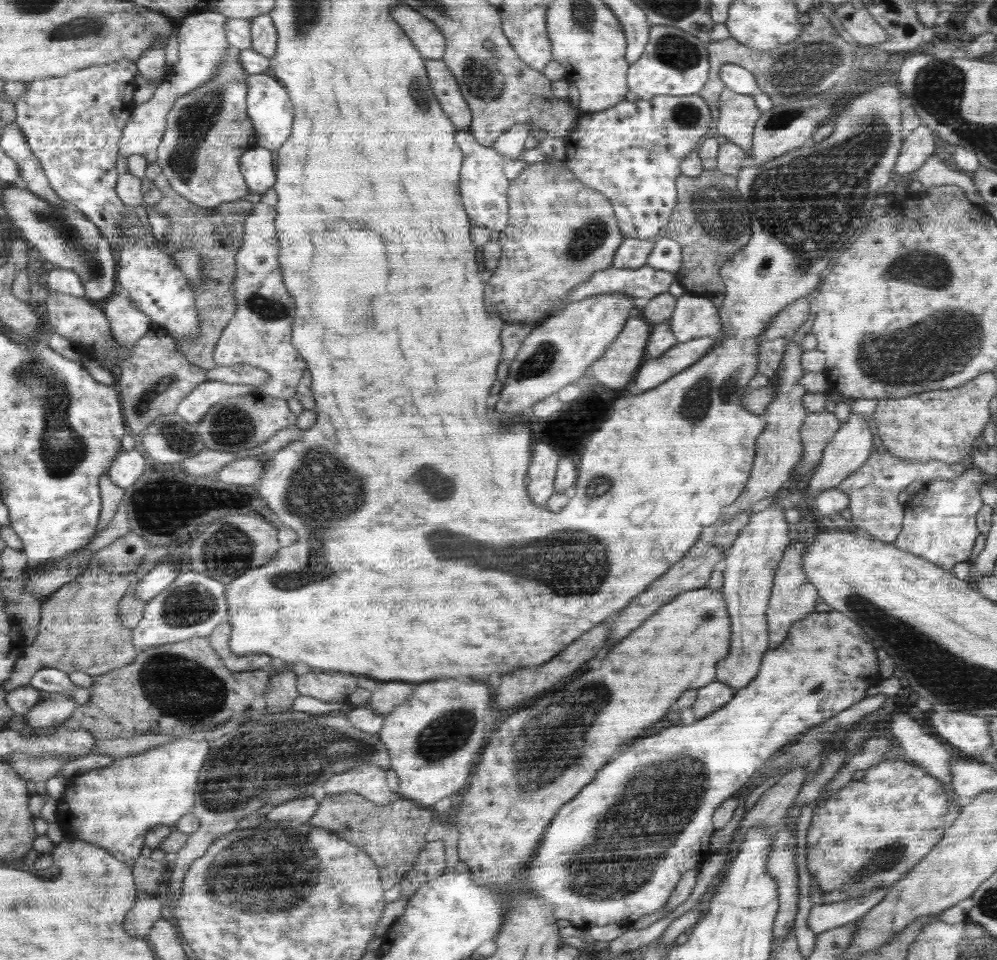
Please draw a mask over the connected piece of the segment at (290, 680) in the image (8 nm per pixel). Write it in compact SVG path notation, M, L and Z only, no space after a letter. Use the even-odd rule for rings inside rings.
M293 670L272 672L270 692L264 694L269 712L283 713L291 711L293 701L300 696L296 687L298 675Z

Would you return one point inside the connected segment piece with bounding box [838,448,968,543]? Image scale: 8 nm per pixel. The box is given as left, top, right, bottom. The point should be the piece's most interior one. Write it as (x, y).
(873, 489)

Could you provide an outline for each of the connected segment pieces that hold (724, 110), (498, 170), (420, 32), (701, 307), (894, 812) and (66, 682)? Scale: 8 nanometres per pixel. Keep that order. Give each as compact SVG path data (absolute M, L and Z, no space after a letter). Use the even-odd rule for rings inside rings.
M725 88L719 97L719 114L714 133L721 142L738 144L747 155L752 152L752 138L758 120L763 116L758 102L751 95L738 94Z
M468 129L460 130L455 135L455 141L464 154L464 190L460 190L460 194L464 194L464 206L468 206L468 214L472 214L476 224L491 232L505 231L510 224L510 200L507 199L510 181L503 171L506 158L494 148L484 147Z
M402 2L392 7L392 18L407 32L408 38L425 60L444 57L447 40L440 34L434 22L430 22L419 11L412 10L412 7Z
M685 292L676 298L670 327L678 343L693 338L719 336L723 330L718 309L708 296Z
M882 760L880 763L871 766L866 769L864 776L860 780L850 781L844 788L838 790L833 794L822 794L824 798L820 796L820 800L816 802L817 807L814 807L814 814L812 816L811 824L807 829L807 848L806 848L806 861L810 876L815 877L818 885L822 891L823 903L826 904L832 902L846 901L852 899L852 897L862 896L864 893L868 893L878 888L891 888L896 881L903 878L905 874L910 870L914 869L931 849L936 844L939 844L942 840L942 832L944 832L944 816L946 816L946 794L944 794L944 788L942 784L936 780L932 775L928 775L927 772L918 767L916 764L908 762L908 760Z
M43 667L31 681L31 685L48 693L68 693L79 705L89 704L93 694L91 689L80 689L70 679L70 675L56 667Z

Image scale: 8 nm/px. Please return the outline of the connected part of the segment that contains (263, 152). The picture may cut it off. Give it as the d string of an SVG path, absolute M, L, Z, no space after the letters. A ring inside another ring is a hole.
M257 145L246 150L240 158L240 170L252 193L264 195L276 184L276 172L270 149Z

